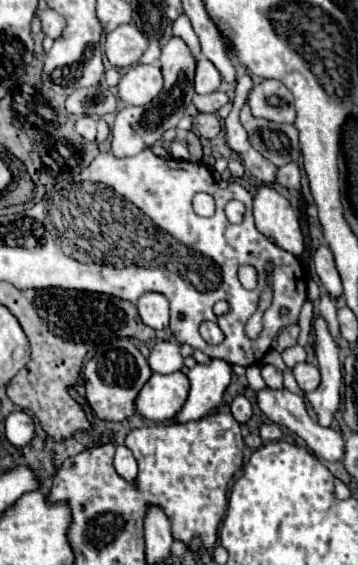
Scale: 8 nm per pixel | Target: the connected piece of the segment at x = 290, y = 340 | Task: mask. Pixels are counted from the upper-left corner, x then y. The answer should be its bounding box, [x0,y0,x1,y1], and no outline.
[274,326,300,352]

